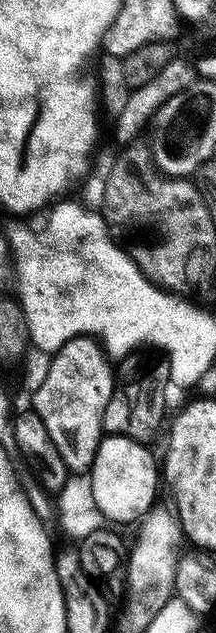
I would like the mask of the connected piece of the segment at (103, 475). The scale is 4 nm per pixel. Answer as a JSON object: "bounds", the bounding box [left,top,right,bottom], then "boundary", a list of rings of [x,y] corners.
{"bounds":[87,435,159,526],"boundary":[[[105,435],[101,438],[93,467],[87,476],[94,493],[95,507],[106,522],[132,526],[158,504],[159,461],[153,458],[147,446],[141,444],[145,443],[124,435]]]}

